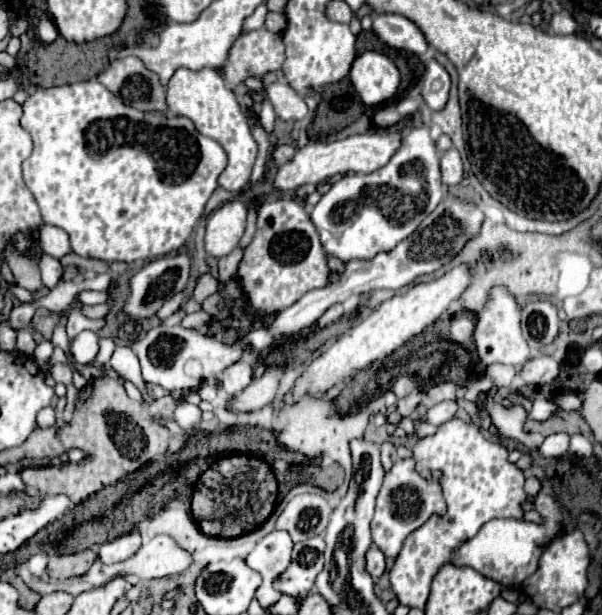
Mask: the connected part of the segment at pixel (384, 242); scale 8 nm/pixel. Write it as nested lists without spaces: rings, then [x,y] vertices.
[[[422,123],[404,133],[404,143],[392,155],[388,165],[368,175],[350,173],[344,175],[340,181],[336,181],[330,187],[330,191],[324,193],[322,199],[314,205],[310,219],[320,233],[326,253],[338,257],[340,261],[372,259],[374,255],[382,251],[390,251],[402,239],[412,235],[414,229],[424,221],[424,217],[428,217],[436,209],[442,197],[444,197],[444,185],[440,181],[440,153],[436,149],[436,141],[430,137],[430,127]]]

